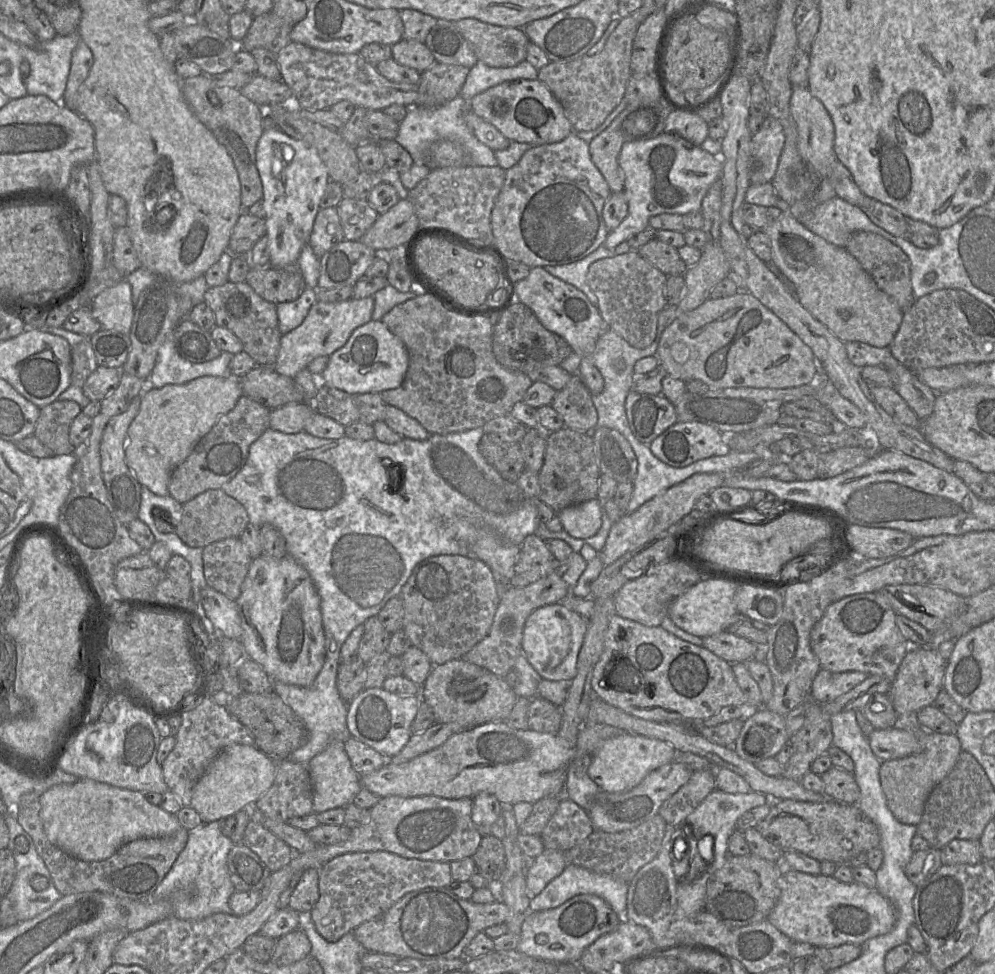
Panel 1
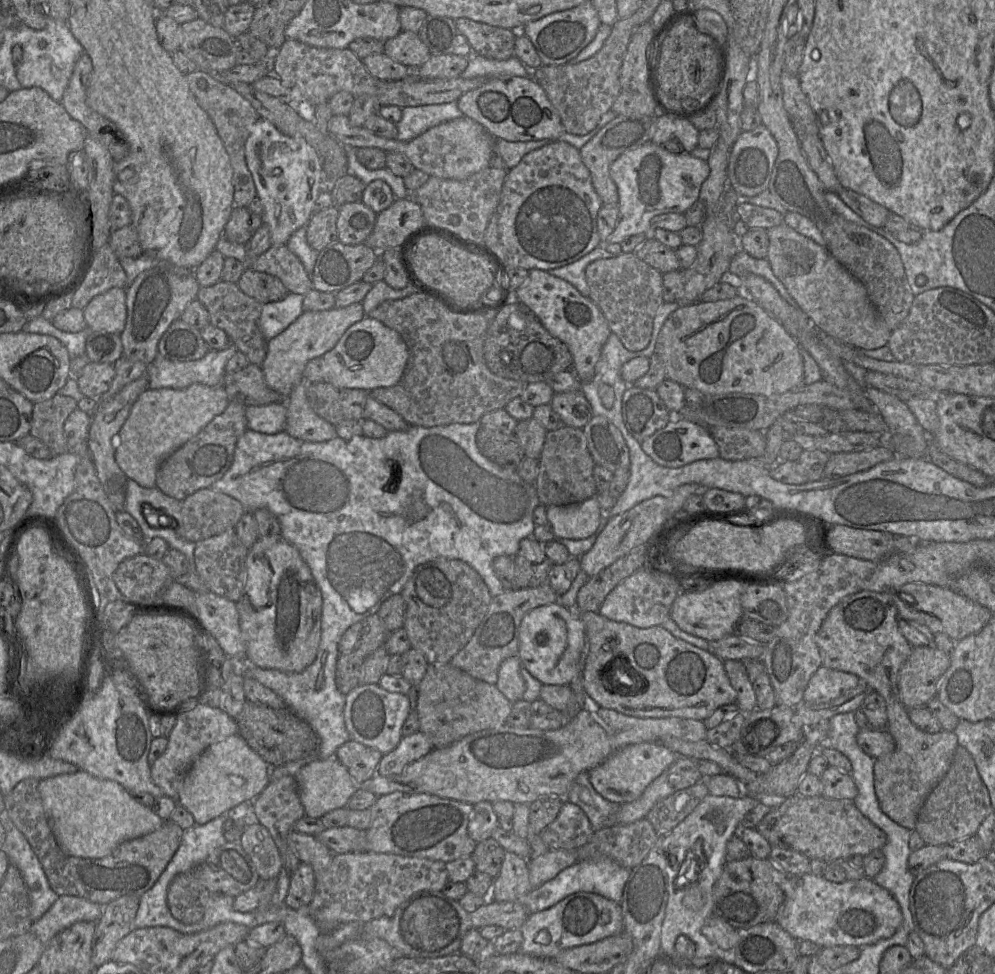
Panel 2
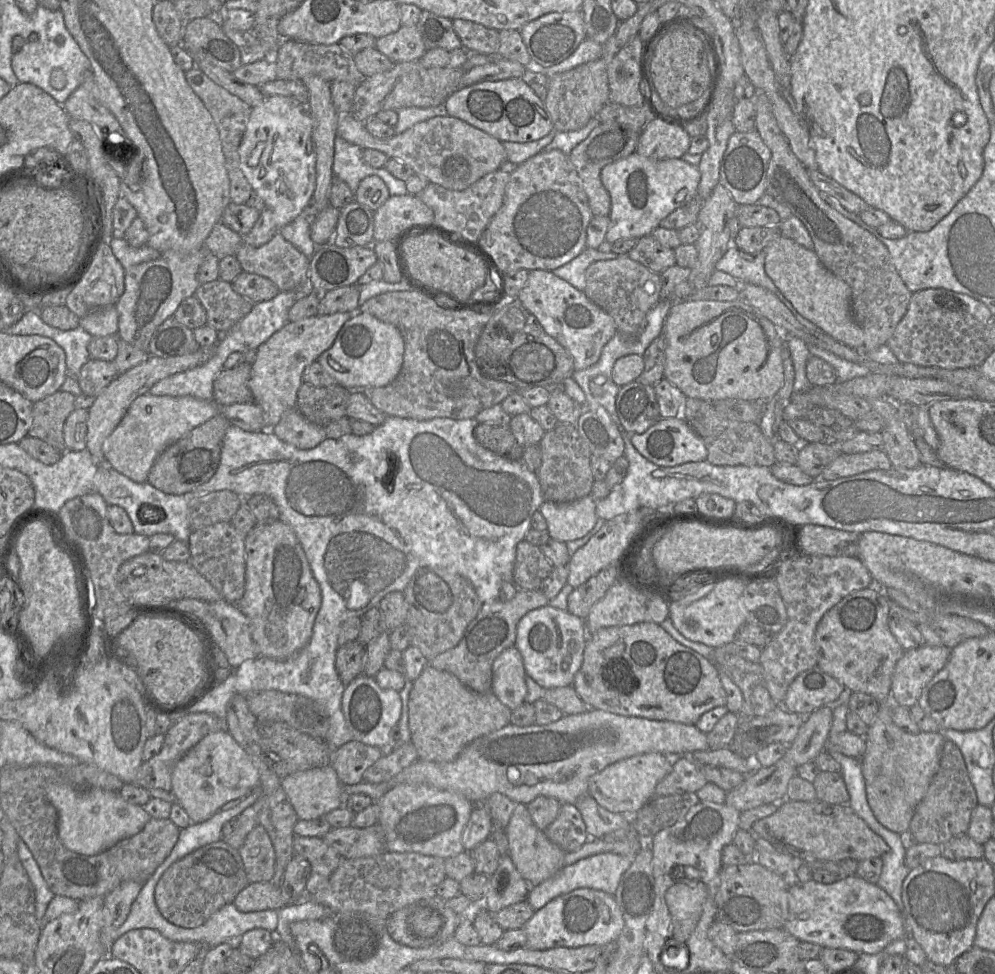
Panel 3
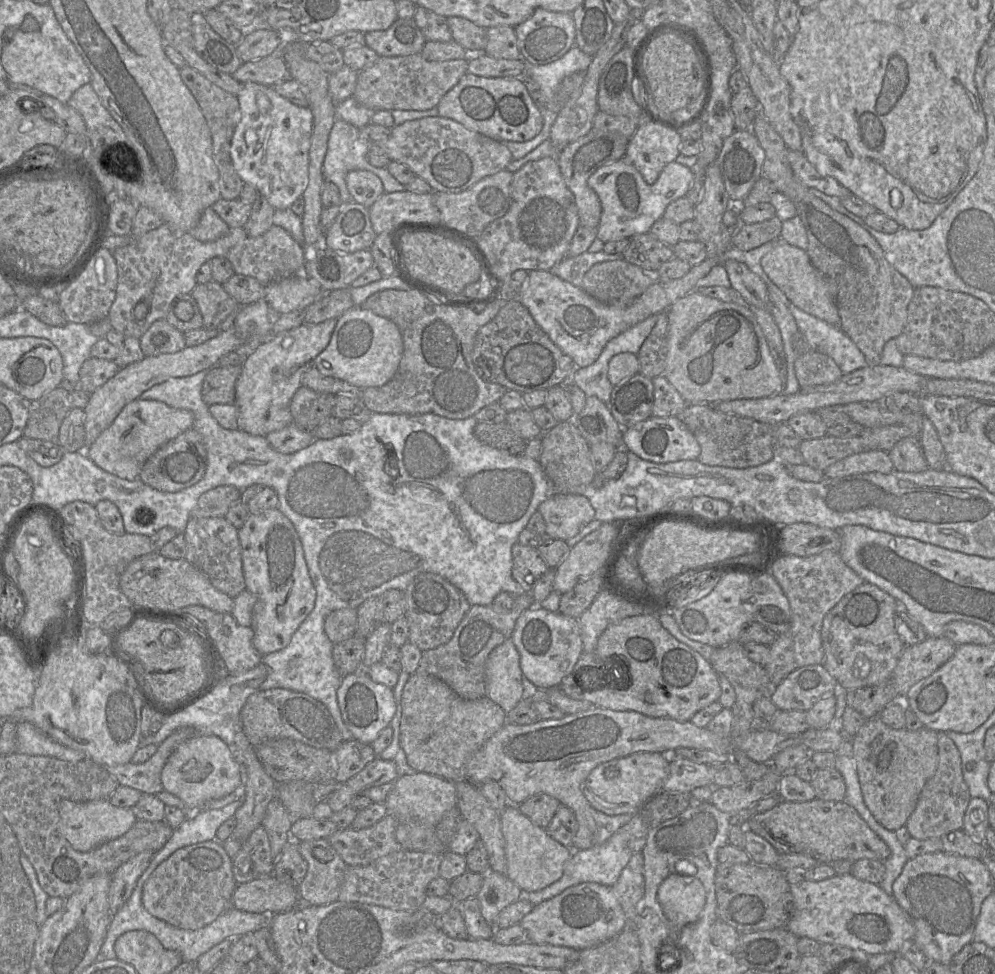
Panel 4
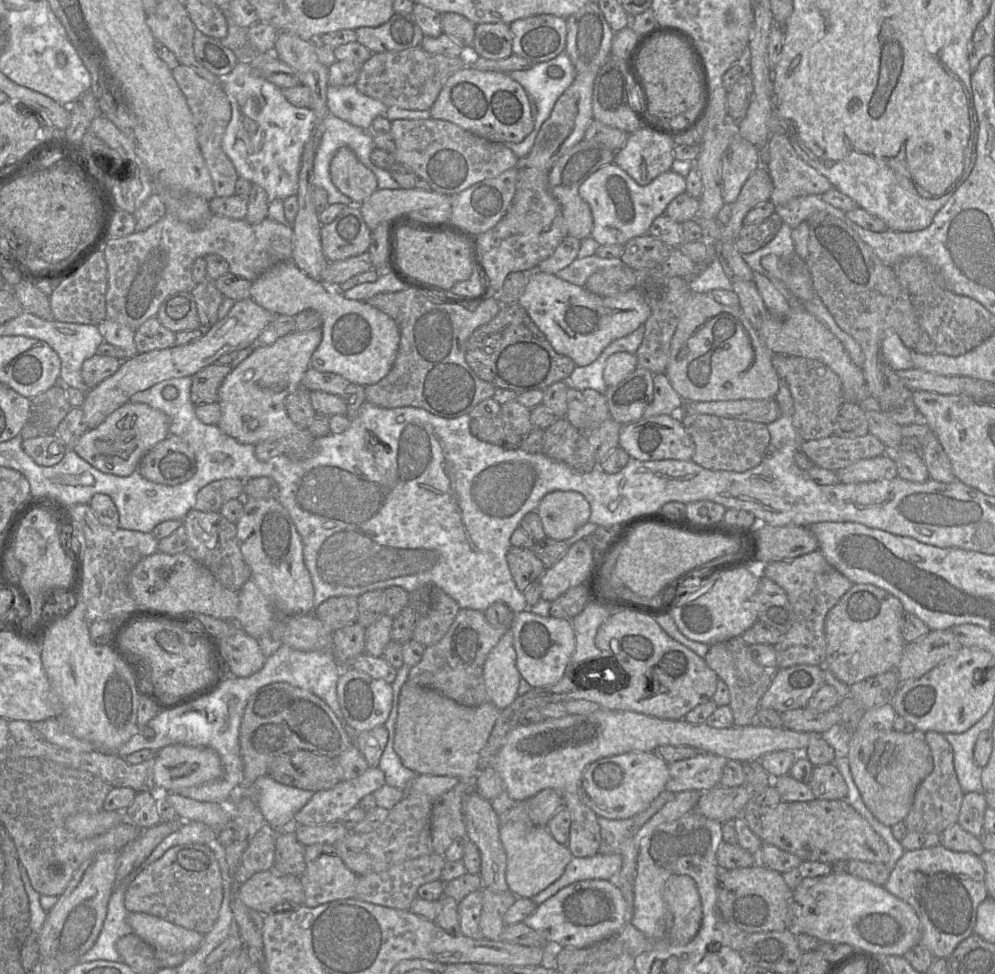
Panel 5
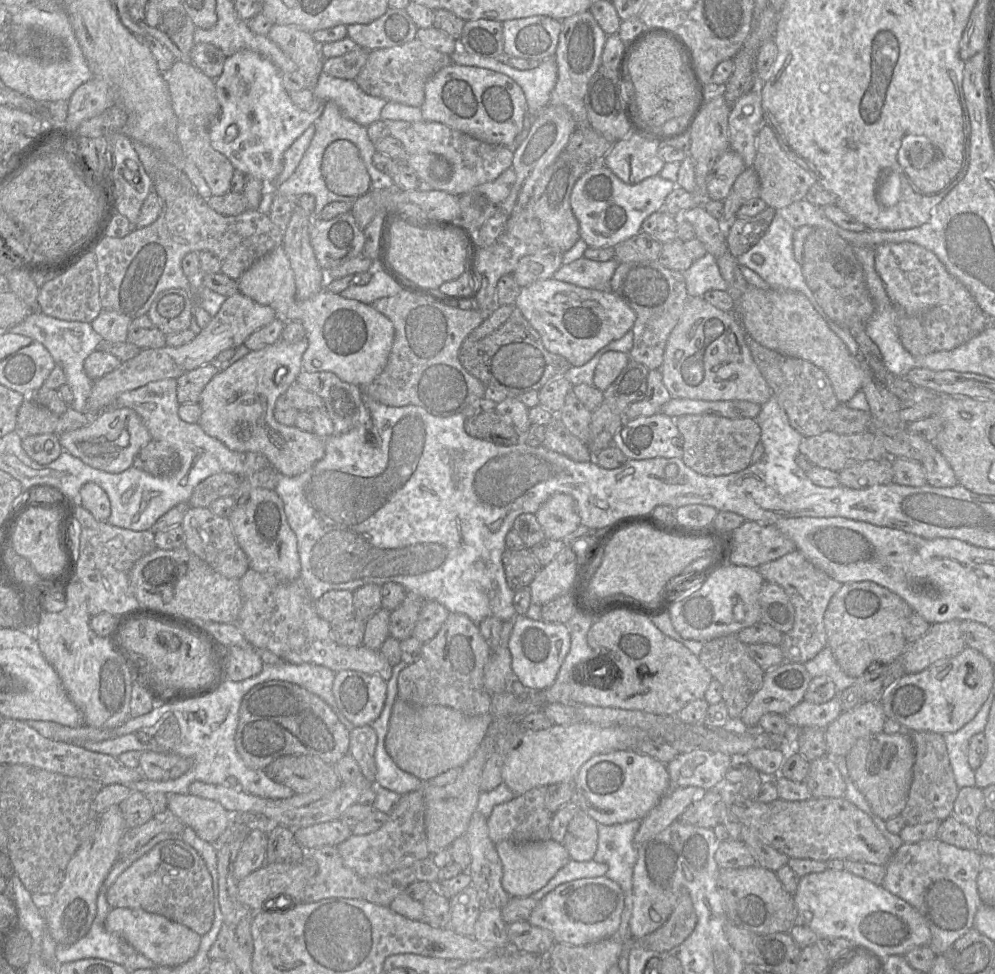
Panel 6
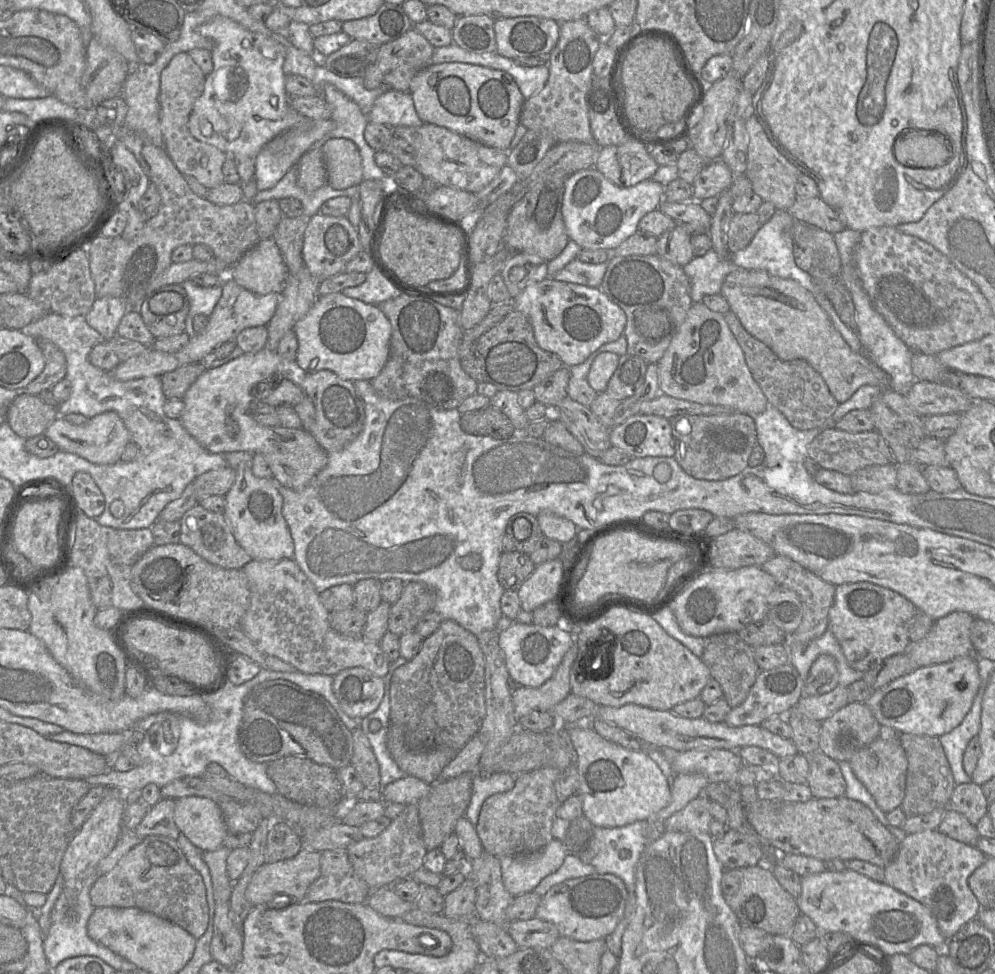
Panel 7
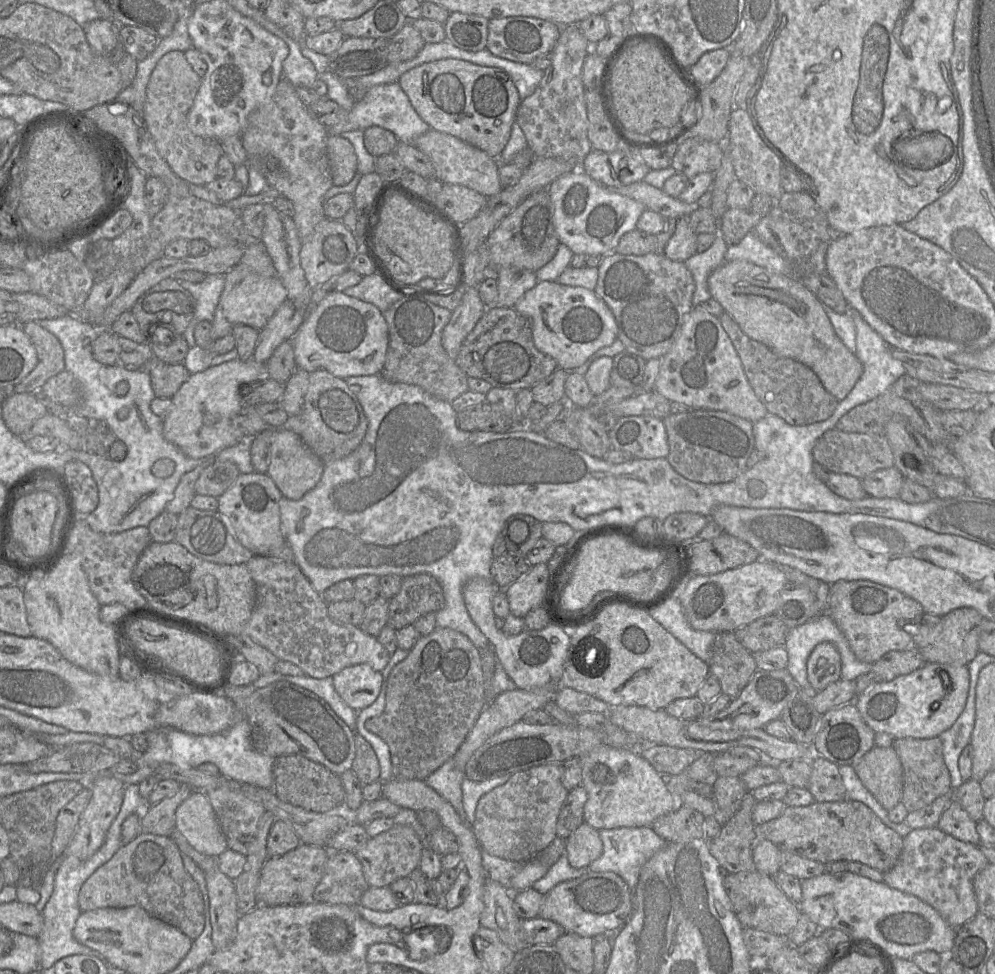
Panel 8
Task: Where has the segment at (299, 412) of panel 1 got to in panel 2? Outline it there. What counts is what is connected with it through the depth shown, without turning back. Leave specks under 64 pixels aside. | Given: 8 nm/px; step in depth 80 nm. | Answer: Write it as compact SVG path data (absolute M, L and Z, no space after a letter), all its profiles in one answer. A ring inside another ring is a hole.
M286 399L268 405L246 406L248 429L265 434L283 432L286 425Z

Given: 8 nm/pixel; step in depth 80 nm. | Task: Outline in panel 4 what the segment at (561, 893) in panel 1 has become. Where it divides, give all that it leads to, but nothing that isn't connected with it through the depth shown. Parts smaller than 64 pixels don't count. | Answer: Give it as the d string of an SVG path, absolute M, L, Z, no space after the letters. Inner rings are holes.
M632 815L629 822L621 827L605 843L597 844L590 849L573 851L559 880L539 891L523 893L523 898L527 899L533 906L536 906L560 894L565 889L580 883L594 882L613 887L633 854L629 848L630 841L642 834L647 834L647 830L646 823L643 821L641 815Z

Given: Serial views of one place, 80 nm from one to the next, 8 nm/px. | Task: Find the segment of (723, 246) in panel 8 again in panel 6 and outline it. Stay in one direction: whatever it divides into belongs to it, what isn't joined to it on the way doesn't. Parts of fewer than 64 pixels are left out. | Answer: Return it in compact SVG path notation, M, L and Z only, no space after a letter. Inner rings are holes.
M711 253L693 262L682 272L690 298L701 297L711 290L728 291L728 283L722 277L716 258Z

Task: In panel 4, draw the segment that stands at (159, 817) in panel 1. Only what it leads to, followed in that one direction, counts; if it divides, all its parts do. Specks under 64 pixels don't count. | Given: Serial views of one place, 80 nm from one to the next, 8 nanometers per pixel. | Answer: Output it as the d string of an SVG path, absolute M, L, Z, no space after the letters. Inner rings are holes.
M63 799L58 804L60 829L73 849L88 852L101 844L125 834L137 818L131 808L120 808L112 805L108 799L84 803Z

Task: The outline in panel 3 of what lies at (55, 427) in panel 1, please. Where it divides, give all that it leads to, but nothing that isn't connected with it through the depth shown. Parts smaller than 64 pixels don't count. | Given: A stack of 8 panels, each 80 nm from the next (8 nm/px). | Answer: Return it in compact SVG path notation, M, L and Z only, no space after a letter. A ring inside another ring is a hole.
M57 391L32 405L32 424L28 436L38 438L59 452L67 451L63 428L67 417L74 411L75 396Z

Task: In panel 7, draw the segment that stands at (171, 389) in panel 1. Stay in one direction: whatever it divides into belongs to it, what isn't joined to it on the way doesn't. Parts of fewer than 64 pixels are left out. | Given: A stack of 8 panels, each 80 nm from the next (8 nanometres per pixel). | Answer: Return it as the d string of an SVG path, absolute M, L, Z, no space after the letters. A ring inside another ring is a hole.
M114 411L96 415L83 425L71 424L60 415L45 430L44 435L53 440L60 450L76 454L94 464L119 462L125 446L131 441L123 420Z

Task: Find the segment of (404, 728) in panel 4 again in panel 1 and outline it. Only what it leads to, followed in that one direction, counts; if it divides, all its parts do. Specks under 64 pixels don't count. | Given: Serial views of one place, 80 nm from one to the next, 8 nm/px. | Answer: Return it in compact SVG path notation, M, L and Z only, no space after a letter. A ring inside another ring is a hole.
M455 659L433 667L422 685L424 701L431 707L436 723L458 723L466 729L492 721L505 721L519 696L504 677L470 663L464 659Z

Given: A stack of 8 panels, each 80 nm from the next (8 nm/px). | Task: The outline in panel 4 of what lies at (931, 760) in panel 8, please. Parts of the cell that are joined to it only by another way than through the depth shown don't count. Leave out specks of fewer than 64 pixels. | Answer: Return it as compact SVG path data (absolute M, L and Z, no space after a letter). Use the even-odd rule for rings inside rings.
M938 732L938 753L937 770L924 785L905 825L911 837L916 839L942 838L952 831L963 829L964 815L972 798L963 778L960 751L945 732Z

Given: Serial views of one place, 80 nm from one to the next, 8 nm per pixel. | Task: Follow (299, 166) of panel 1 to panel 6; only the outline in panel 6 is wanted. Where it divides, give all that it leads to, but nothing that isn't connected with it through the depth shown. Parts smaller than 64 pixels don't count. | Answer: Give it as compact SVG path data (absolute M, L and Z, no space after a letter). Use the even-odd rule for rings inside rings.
M240 50L227 57L221 75L214 79L220 114L209 127L211 146L228 158L234 169L251 175L265 185L274 181L283 168L283 155L291 144L312 124L324 110L324 101L319 100L319 109L310 113L298 109L290 100L281 81L282 72L269 60L251 50Z

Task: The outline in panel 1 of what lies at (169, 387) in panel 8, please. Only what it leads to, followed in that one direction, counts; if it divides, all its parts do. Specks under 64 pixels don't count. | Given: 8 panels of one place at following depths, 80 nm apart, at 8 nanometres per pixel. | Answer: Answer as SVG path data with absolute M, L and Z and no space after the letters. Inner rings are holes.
M255 366L238 377L243 396L270 410L288 403L304 403L304 391L295 379L278 374L272 366Z

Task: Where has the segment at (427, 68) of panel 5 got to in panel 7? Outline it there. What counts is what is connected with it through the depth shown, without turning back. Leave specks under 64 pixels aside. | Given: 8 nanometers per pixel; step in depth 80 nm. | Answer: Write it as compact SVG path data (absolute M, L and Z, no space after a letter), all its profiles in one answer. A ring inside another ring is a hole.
M411 28L401 37L379 47L375 62L367 68L362 77L364 86L369 90L387 86L392 90L409 92L413 77L422 69L433 65L430 63L433 51L434 46L422 34Z

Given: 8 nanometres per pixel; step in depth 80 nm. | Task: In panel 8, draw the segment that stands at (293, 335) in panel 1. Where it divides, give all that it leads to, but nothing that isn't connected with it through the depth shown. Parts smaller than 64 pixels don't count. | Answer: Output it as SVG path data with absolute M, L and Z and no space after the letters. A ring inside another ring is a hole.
M237 358L191 374L171 398L172 406L163 418L164 438L176 445L188 457L198 460L209 459L221 450L238 444L242 441L242 432L233 428L232 419L244 408L240 387L246 383L267 379L269 379L267 364L259 363L253 358L247 361ZM273 428L270 437L270 462L267 475L273 480L282 496L300 500L320 481L324 462L303 442L301 437L283 428Z

